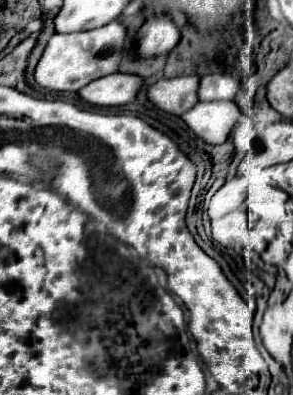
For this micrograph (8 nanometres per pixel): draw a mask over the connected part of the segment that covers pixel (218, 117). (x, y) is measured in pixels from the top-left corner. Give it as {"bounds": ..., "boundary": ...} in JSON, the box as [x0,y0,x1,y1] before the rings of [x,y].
{"bounds":[181,102,241,144],"boundary":[[[197,102],[181,118],[205,142],[223,144],[237,124],[241,110],[235,102]]]}

